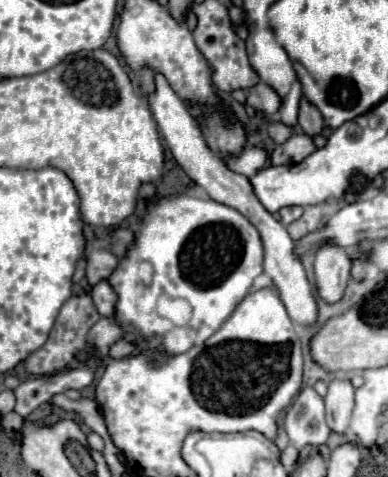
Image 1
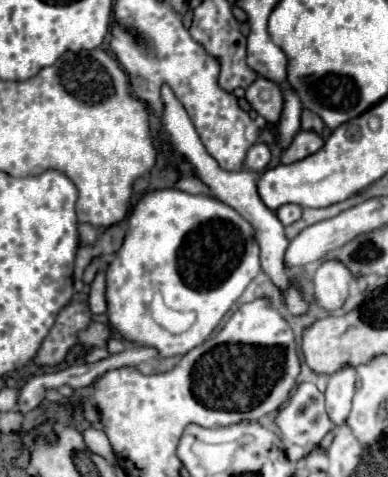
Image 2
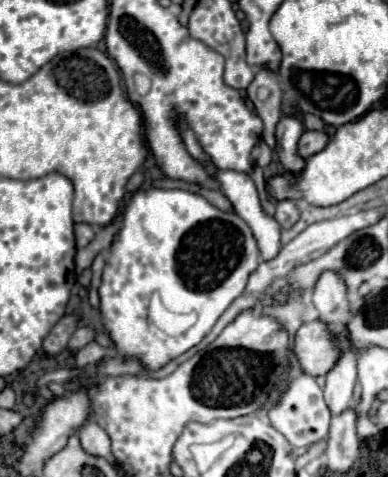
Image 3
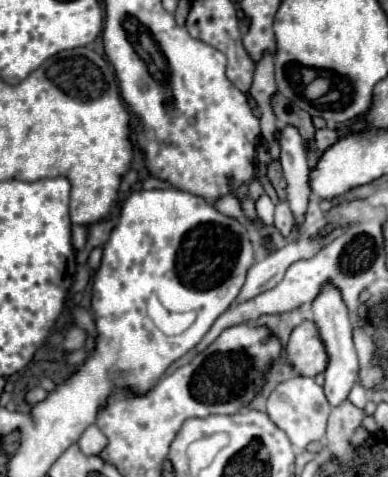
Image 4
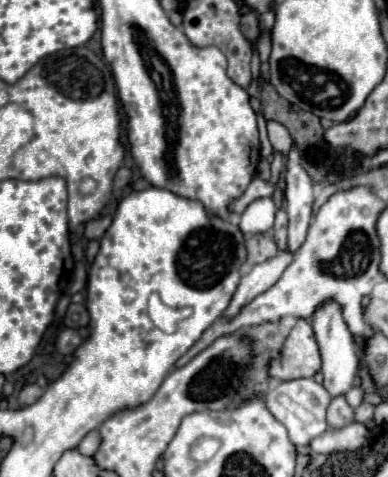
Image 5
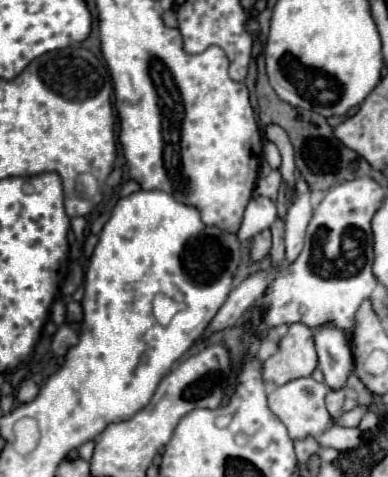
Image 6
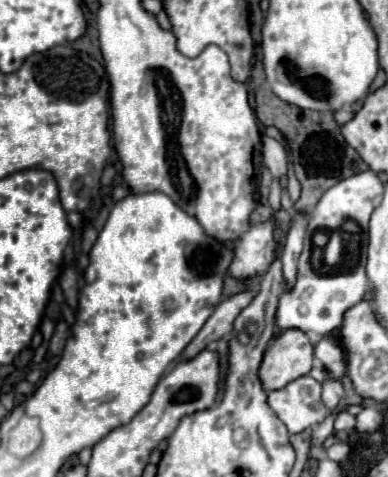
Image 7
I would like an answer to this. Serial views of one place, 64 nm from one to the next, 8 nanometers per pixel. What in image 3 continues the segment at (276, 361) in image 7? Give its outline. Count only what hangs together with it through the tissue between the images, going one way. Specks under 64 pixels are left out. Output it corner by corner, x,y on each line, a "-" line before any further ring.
322,320
300,326
300,330
296,332
294,354
298,356
304,372
310,376
328,374
340,358
336,338
330,332
328,324

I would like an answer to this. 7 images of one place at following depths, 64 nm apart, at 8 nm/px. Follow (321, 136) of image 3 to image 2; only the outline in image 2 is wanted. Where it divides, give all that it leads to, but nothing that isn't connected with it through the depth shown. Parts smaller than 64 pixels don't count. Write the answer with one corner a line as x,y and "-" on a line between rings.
300,130
300,132
292,138
290,146
282,150
282,154
280,154
280,162
282,162
282,164
292,164
292,162
304,160
306,156
314,154
316,150
320,150
322,144
324,144
324,140
322,140
318,134

